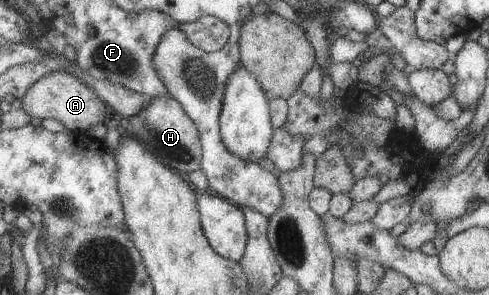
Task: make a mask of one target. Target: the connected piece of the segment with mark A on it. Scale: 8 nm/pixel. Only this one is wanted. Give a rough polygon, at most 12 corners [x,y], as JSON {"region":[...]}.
{"region":[[62,68],[21,97],[24,113],[82,137],[109,108]]}

